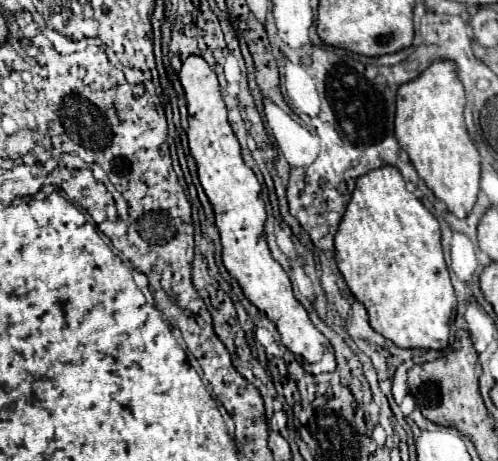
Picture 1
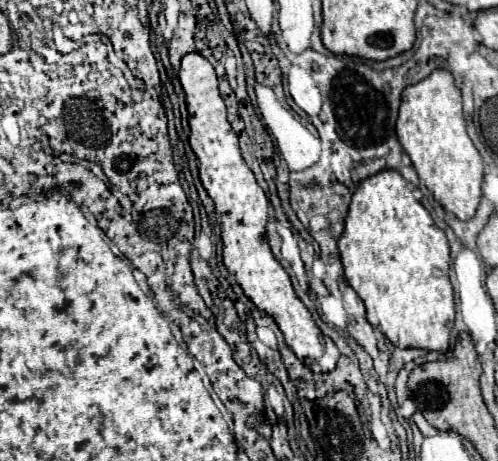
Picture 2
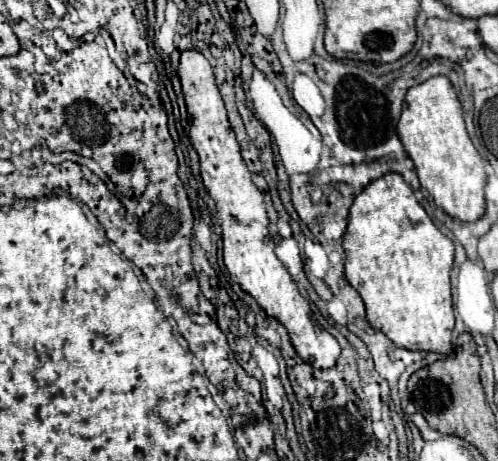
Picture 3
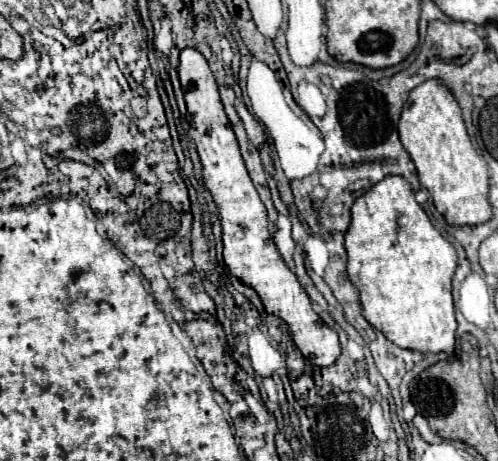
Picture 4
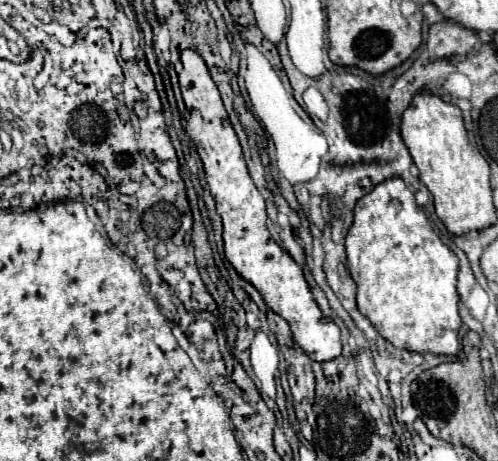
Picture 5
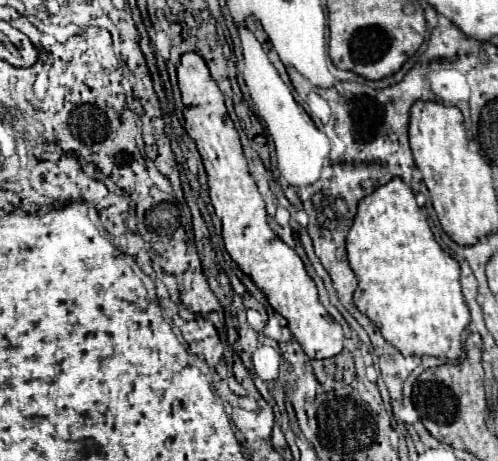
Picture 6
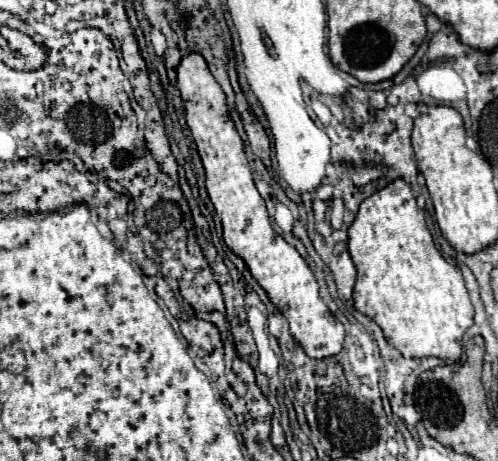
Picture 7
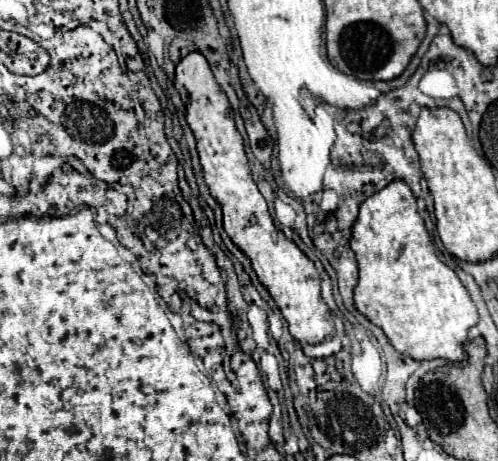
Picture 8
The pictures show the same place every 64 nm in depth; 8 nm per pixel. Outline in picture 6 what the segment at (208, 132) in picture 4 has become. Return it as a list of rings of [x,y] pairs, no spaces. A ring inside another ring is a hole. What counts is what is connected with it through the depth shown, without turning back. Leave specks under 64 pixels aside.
[[[186,52],[178,66],[178,86],[186,106],[184,120],[186,132],[196,142],[208,174],[208,194],[216,216],[222,220],[222,237],[232,260],[246,272],[252,282],[266,294],[270,306],[288,320],[292,336],[312,360],[332,358],[342,352],[344,332],[342,326],[326,312],[318,300],[316,284],[304,268],[302,258],[284,244],[268,226],[264,200],[248,172],[242,144],[234,122],[230,120],[224,96],[212,80],[204,58],[196,52]]]

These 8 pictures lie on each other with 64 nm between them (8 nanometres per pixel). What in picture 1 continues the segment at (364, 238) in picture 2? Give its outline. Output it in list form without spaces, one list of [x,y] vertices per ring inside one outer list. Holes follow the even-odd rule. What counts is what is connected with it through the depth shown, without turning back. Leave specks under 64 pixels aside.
[[[394,166],[376,168],[356,180],[352,200],[334,238],[338,268],[352,294],[366,306],[370,326],[398,348],[444,350],[450,336],[450,320],[456,312],[456,294],[450,284],[438,220],[406,188],[406,180]]]

